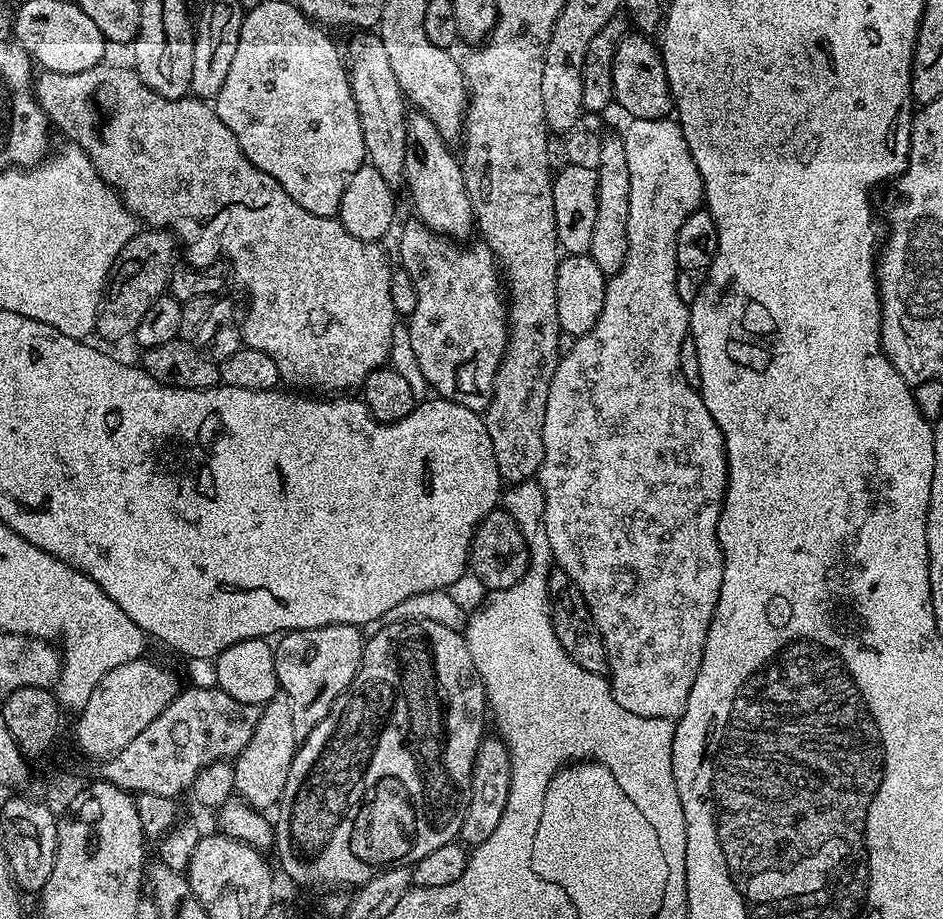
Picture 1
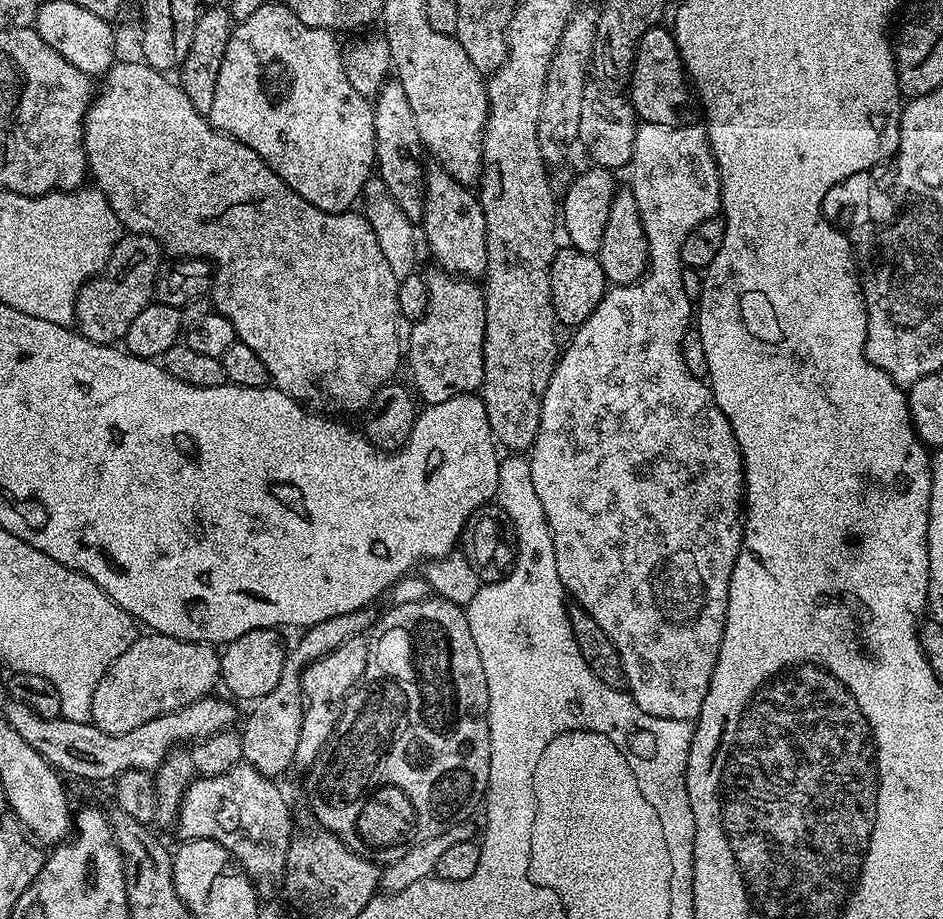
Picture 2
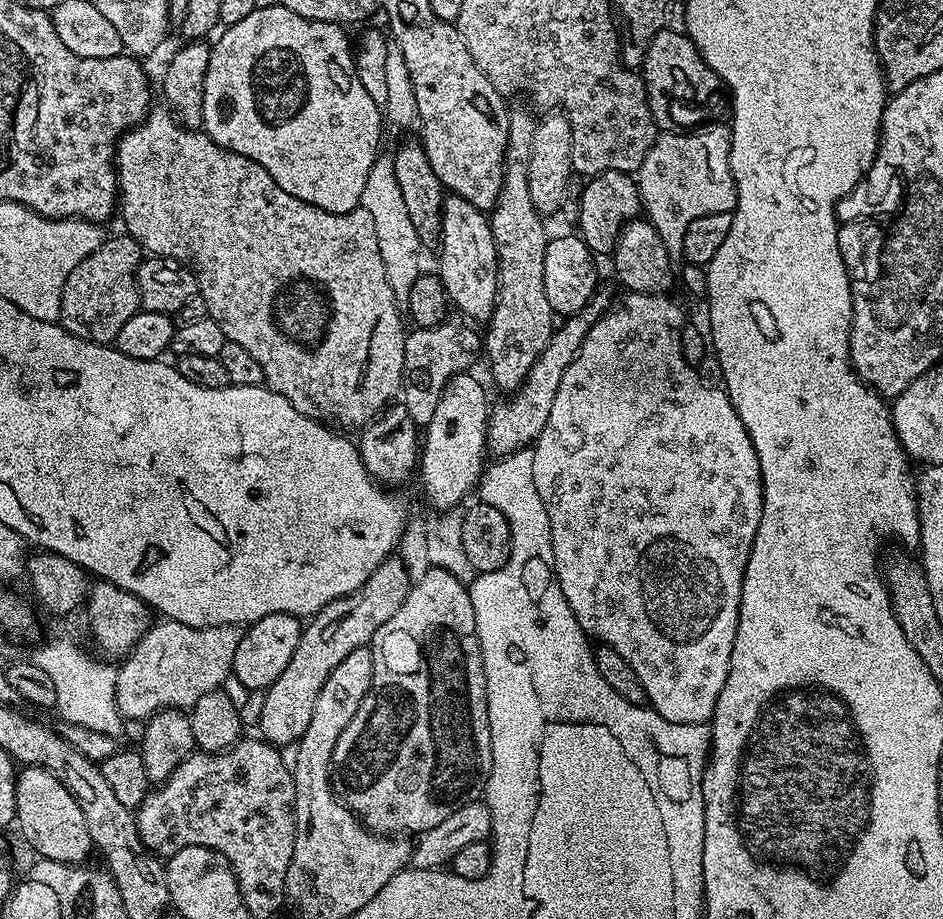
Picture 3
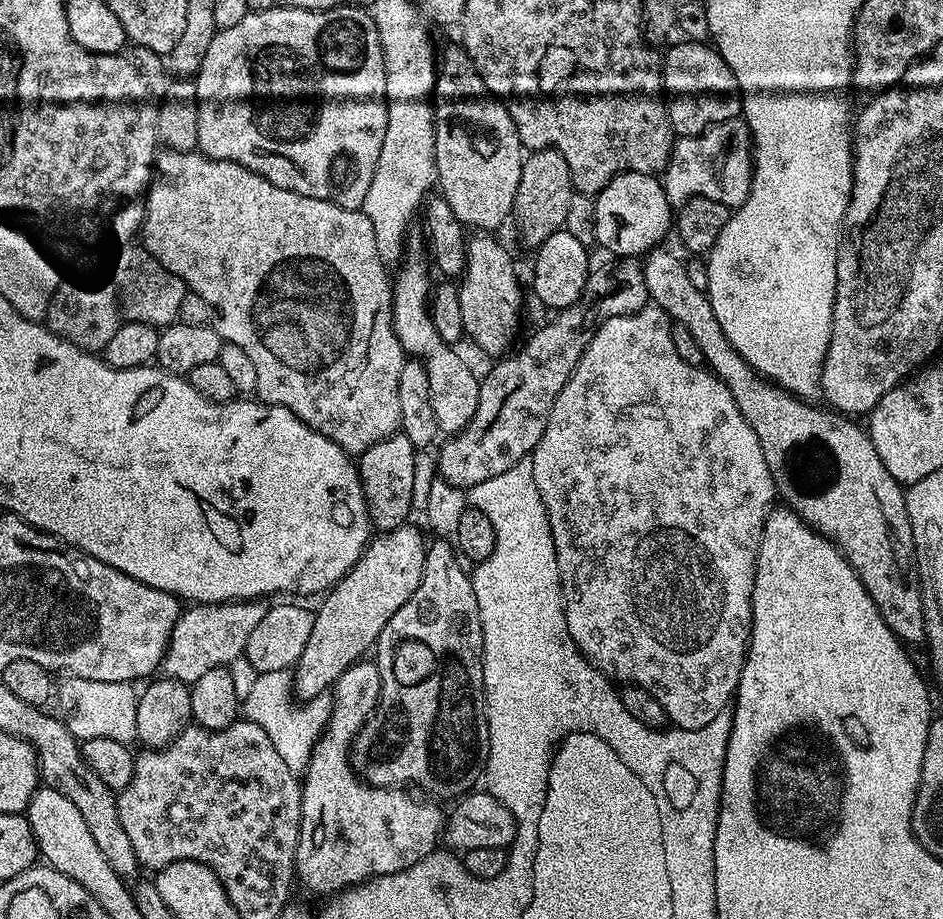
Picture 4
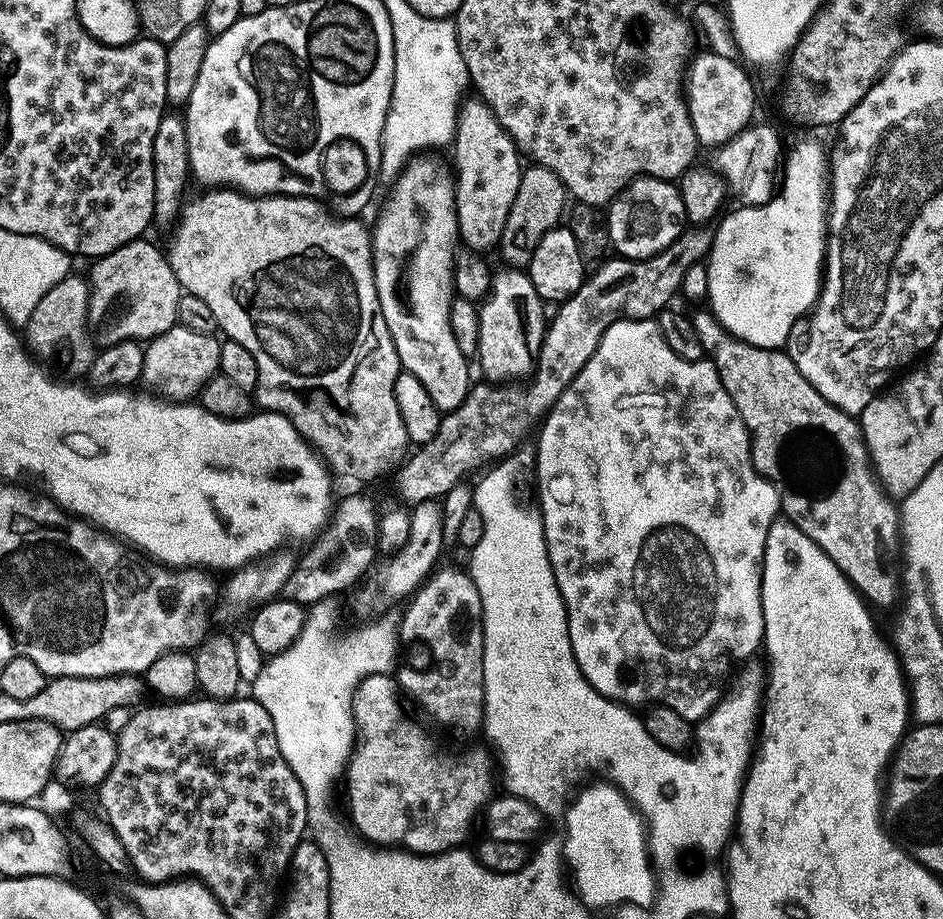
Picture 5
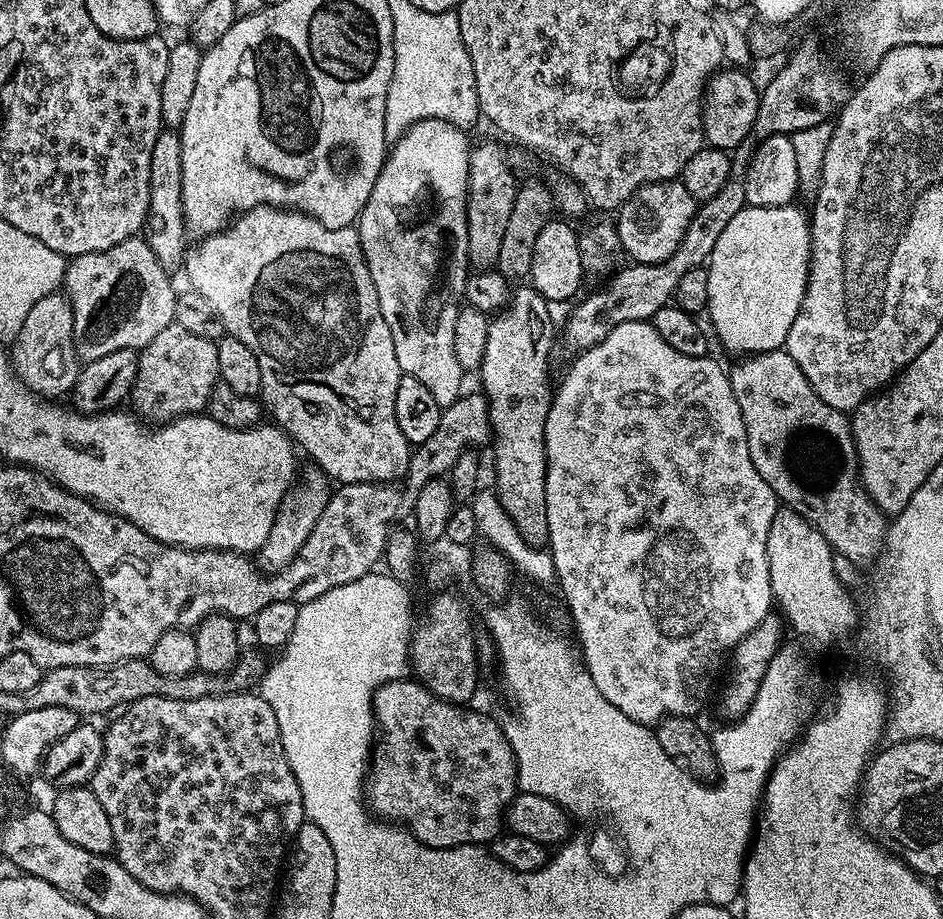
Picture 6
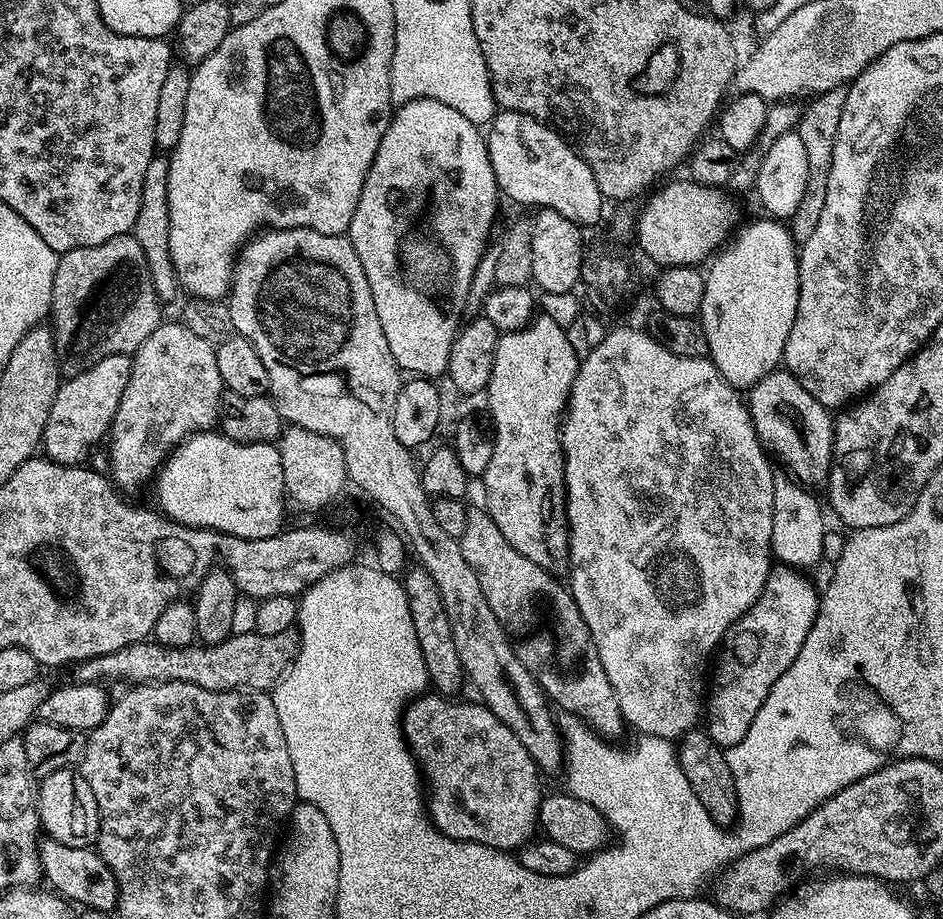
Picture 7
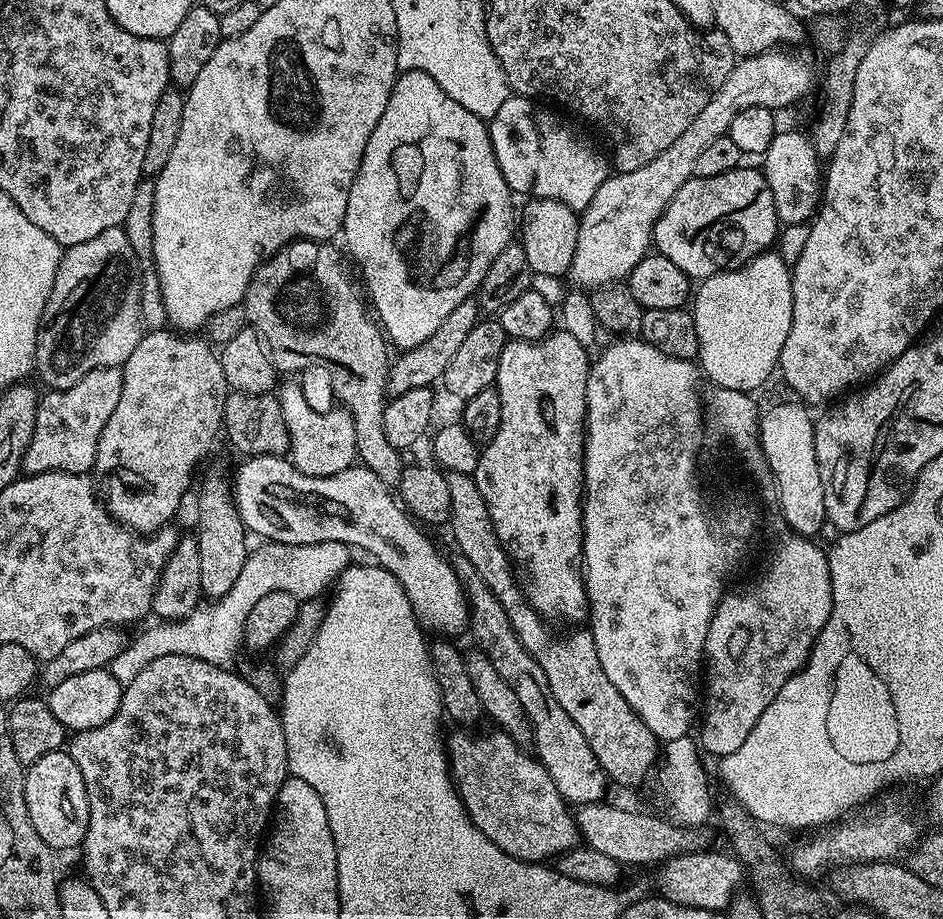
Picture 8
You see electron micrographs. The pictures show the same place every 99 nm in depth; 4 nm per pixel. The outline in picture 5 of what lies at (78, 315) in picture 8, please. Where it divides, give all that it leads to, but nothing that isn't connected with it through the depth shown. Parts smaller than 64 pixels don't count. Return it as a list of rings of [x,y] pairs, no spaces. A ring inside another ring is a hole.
[[[148,238],[132,240],[126,246],[118,246],[110,254],[95,261],[90,275],[88,311],[94,336],[101,345],[117,344],[123,340],[147,342],[166,330],[177,327],[178,302],[182,289],[174,270],[168,265],[168,257],[148,241]]]

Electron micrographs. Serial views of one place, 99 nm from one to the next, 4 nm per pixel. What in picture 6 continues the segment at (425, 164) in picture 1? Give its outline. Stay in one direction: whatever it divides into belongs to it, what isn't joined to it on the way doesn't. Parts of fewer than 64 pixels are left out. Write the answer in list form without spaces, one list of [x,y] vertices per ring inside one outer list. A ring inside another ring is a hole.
[[[520,286],[512,293],[511,301],[503,312],[495,313],[494,318],[488,321],[488,337],[486,338],[486,354],[482,358],[482,366],[478,369],[478,377],[484,383],[482,387],[483,395],[488,398],[488,417],[492,423],[492,435],[494,445],[496,444],[496,485],[494,491],[497,498],[502,502],[506,514],[520,527],[520,532],[525,536],[528,543],[533,546],[540,546],[546,540],[546,525],[544,522],[544,418],[550,414],[550,406],[554,395],[554,380],[548,373],[548,363],[552,360],[552,316],[544,312],[546,301],[543,296],[539,295],[535,288],[531,286]]]

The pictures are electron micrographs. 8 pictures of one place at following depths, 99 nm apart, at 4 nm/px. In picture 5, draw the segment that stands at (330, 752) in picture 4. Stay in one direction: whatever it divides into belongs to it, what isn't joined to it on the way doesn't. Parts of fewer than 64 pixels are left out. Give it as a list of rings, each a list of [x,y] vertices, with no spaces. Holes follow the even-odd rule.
[[[386,672],[362,678],[360,685],[352,691],[352,720],[356,723],[356,738],[346,765],[348,812],[352,815],[352,824],[365,841],[376,846],[403,846],[421,856],[435,856],[438,852],[459,849],[472,828],[472,819],[475,816],[477,819],[481,809],[493,799],[493,757],[487,751],[468,752],[457,760],[439,760],[432,756],[431,738],[414,721],[404,717],[400,700],[401,689]]]

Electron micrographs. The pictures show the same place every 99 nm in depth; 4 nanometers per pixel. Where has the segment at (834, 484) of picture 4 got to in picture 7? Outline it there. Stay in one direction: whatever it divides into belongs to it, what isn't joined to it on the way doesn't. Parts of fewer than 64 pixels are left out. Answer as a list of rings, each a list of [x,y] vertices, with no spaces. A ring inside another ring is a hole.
[[[775,370],[763,377],[759,382],[747,389],[746,403],[748,413],[752,419],[754,430],[758,434],[761,444],[773,457],[784,460],[788,464],[787,471],[799,483],[809,490],[816,490],[816,487],[827,485],[828,471],[832,468],[832,451],[836,441],[836,425],[833,413],[794,374],[787,370]]]

